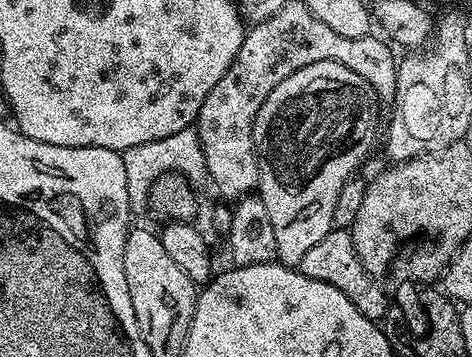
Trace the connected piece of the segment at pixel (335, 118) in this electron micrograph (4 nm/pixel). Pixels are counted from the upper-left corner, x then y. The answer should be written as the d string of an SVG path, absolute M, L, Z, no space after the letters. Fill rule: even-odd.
M312 62L296 74L288 74L272 94L260 106L254 123L254 151L258 153L257 195L262 197L272 218L272 230L276 234L277 263L297 266L300 258L311 246L316 246L324 234L335 227L334 211L342 196L342 187L350 175L361 166L374 144L378 132L378 95L372 86L356 70L340 66L340 62Z

